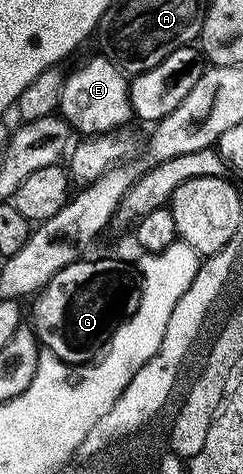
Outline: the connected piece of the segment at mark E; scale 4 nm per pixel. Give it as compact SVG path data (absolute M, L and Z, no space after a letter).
M94 57L91 61L84 62L79 69L71 74L68 73L62 83L62 94L58 97L56 106L57 112L69 122L75 132L80 131L82 133L80 135L84 137L113 134L116 132L114 130L128 124L134 115L131 107L129 78L125 77L127 76L125 70L115 60L107 57Z

